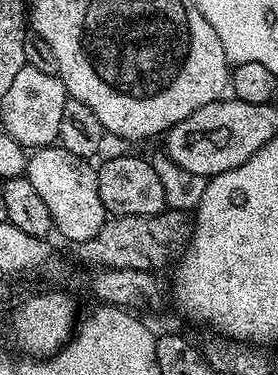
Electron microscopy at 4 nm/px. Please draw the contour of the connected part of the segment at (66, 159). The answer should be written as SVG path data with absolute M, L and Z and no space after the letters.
M60 144L42 146L26 159L25 178L36 188L54 221L54 230L62 233L70 244L92 240L108 217L100 200L98 171L80 156L72 156Z

